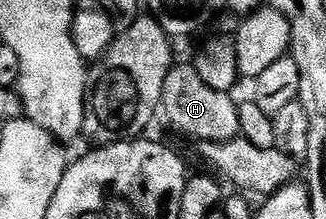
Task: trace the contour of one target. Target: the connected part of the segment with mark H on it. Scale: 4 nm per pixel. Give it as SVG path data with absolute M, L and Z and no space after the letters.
M175 64L170 67L162 89L161 109L166 109L166 118L182 134L191 134L204 142L231 142L241 135L240 116L237 101L230 94L216 92L216 88L208 88L204 80L196 72L192 64Z

